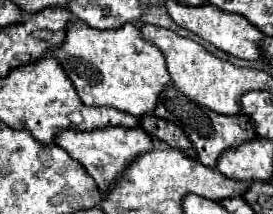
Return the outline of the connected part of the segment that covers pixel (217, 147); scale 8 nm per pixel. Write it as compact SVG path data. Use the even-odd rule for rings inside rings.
M168 85L162 93L160 93L160 99L156 103L156 109L154 109L154 115L160 117L160 119L166 119L166 121L172 121L176 123L180 129L184 129L184 133L188 135L188 139L192 141L196 153L198 153L198 159L200 163L204 163L206 167L216 167L216 161L218 157L230 149L230 147L238 147L246 141L252 141L256 139L256 133L254 133L254 127L250 123L250 119L244 115L244 113L238 113L238 115L220 115L220 113L214 113L206 107L200 107L196 105L194 101L190 101L186 95L182 95L180 91L176 91L172 85Z

